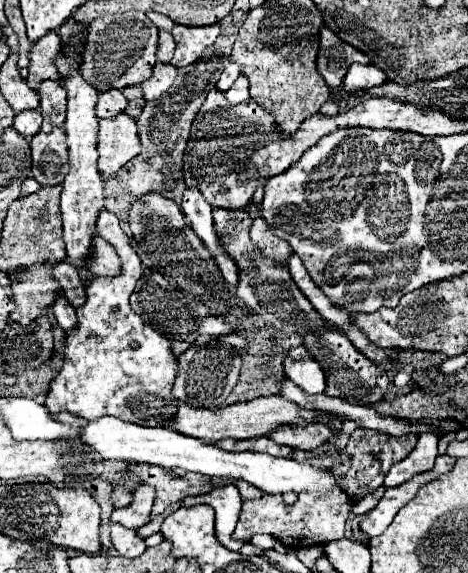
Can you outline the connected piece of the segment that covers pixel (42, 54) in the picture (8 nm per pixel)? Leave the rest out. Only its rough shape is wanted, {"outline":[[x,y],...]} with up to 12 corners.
{"outline":[[48,31],[30,49],[28,85],[56,79],[60,41]]}

